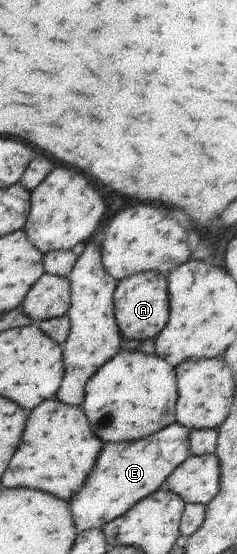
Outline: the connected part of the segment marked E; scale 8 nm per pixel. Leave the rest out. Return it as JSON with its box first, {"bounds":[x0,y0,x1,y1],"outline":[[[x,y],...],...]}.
{"bounds":[70,422,191,532],"outline":[[[176,422],[150,435],[146,439],[138,441],[105,442],[101,457],[98,458],[97,466],[90,474],[89,481],[82,487],[82,491],[70,502],[73,509],[74,519],[80,532],[90,529],[102,530],[105,525],[118,519],[121,515],[128,513],[132,507],[137,506],[142,499],[146,499],[155,491],[165,485],[166,479],[170,477],[191,455],[190,432],[188,427]]]}

